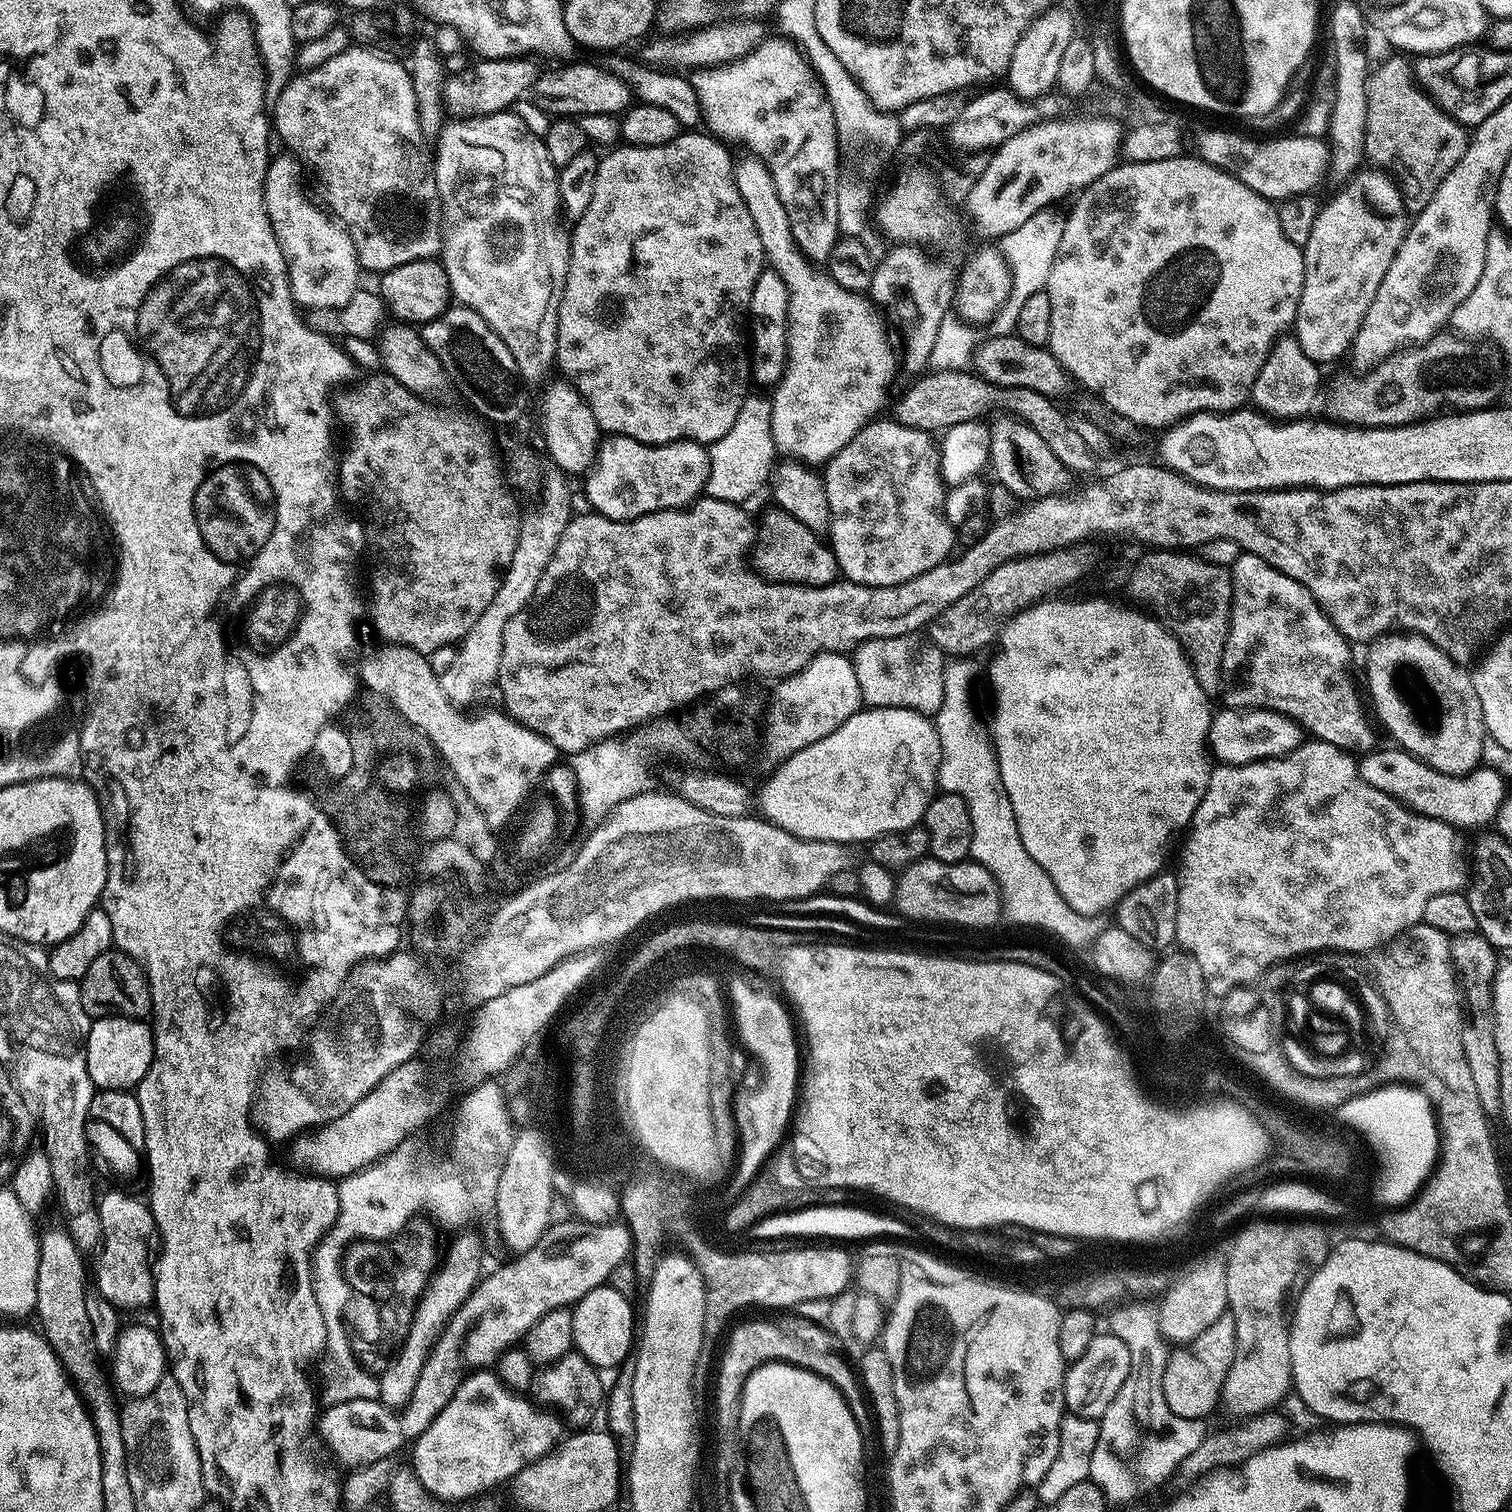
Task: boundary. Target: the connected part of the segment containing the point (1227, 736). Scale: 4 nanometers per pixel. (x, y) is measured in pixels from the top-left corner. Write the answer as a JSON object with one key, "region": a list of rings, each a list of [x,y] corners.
{"region":[[[1224,706],[1221,709],[1213,715],[1208,731],[1208,748],[1220,764],[1253,764],[1259,760],[1278,758],[1290,754],[1302,743],[1300,725],[1280,712],[1271,712],[1269,708],[1245,710]]]}

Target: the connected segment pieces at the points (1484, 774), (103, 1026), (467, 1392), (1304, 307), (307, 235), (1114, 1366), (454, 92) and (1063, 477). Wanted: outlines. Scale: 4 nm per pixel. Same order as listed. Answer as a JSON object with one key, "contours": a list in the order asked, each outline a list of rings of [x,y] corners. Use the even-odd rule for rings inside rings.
{"contours":[[[[1380,746],[1365,751],[1359,757],[1360,777],[1370,782],[1374,790],[1382,790],[1382,794],[1390,794],[1390,798],[1411,808],[1413,812],[1446,822],[1457,830],[1480,828],[1483,824],[1491,825],[1495,821],[1506,795],[1505,777],[1497,769],[1481,766],[1465,776],[1455,776],[1434,770],[1399,746],[1391,747]]],[[[106,1016],[93,1019],[86,1042],[86,1066],[93,1089],[132,1090],[150,1070],[154,1058],[152,1027],[143,1019],[124,1016]]],[[[477,1370],[467,1373],[454,1398],[446,1402],[438,1418],[434,1418],[434,1422],[430,1422],[430,1426],[426,1426],[426,1430],[415,1437],[416,1449],[412,1452],[410,1467],[422,1486],[445,1502],[470,1500],[473,1496],[491,1493],[496,1490],[492,1488],[506,1483],[507,1480],[509,1483],[526,1465],[541,1460],[552,1451],[562,1439],[561,1417],[547,1407],[537,1406],[531,1399],[524,1399],[528,1398],[503,1384],[495,1371]]],[[[1372,166],[1366,168],[1349,175],[1341,183],[1345,184],[1328,201],[1325,199],[1321,203],[1318,218],[1314,218],[1314,230],[1310,230],[1310,238],[1306,238],[1302,246],[1304,277],[1294,337],[1307,358],[1319,366],[1325,366],[1349,351],[1370,302],[1374,302],[1374,294],[1378,294],[1378,286],[1382,286],[1382,278],[1386,278],[1386,270],[1390,270],[1390,262],[1394,262],[1394,254],[1398,254],[1398,246],[1402,246],[1408,233],[1410,213],[1404,207],[1400,185],[1383,170]]],[[[273,155],[264,179],[264,205],[282,246],[288,267],[288,281],[297,305],[311,308],[342,307],[358,289],[362,269],[356,258],[356,246],[343,227],[323,207],[315,208],[300,185],[302,164],[295,155]],[[306,304],[306,305],[304,305]]],[[[1098,1334],[1086,1346],[1086,1354],[1082,1358],[1071,1361],[1064,1374],[1064,1407],[1071,1415],[1082,1419],[1099,1421],[1106,1406],[1114,1402],[1114,1394],[1122,1390],[1122,1382],[1130,1374],[1130,1350],[1122,1338],[1111,1334]]],[[[519,58],[504,60],[477,59],[459,75],[453,75],[446,100],[453,117],[489,116],[495,112],[511,109],[517,101],[525,99],[533,91],[538,79],[535,59]]],[[[998,414],[992,424],[989,423],[990,448],[989,465],[994,470],[995,481],[1013,494],[1015,499],[1031,502],[1043,496],[1055,495],[1070,479],[1070,473],[1062,462],[1054,456],[1041,436],[1023,420],[1011,414]]]]}

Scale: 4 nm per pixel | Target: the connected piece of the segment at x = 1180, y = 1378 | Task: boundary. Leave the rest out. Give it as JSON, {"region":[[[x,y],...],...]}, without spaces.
{"region":[[[1231,1314],[1218,1318],[1192,1341],[1181,1343],[1169,1355],[1166,1370],[1162,1374],[1162,1394],[1166,1394],[1166,1406],[1170,1406],[1178,1418],[1208,1418],[1221,1403],[1220,1392],[1224,1389],[1226,1374],[1234,1362],[1235,1353],[1236,1335]]]}

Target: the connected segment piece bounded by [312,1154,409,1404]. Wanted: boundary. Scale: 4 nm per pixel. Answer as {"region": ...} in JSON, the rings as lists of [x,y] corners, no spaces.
{"region":[[[389,1154],[374,1164],[361,1168],[359,1172],[343,1177],[339,1181],[340,1212],[336,1223],[325,1234],[316,1251],[312,1253],[312,1285],[318,1310],[322,1310],[322,1322],[326,1326],[327,1355],[332,1355],[336,1368],[340,1371],[340,1380],[332,1392],[331,1399],[341,1404],[347,1400],[379,1400],[380,1377],[374,1371],[363,1368],[361,1357],[352,1348],[352,1337],[346,1323],[346,1309],[350,1304],[350,1289],[339,1254],[345,1239],[352,1235],[388,1236],[400,1228],[401,1221],[408,1219],[408,1159],[407,1155]]]}

